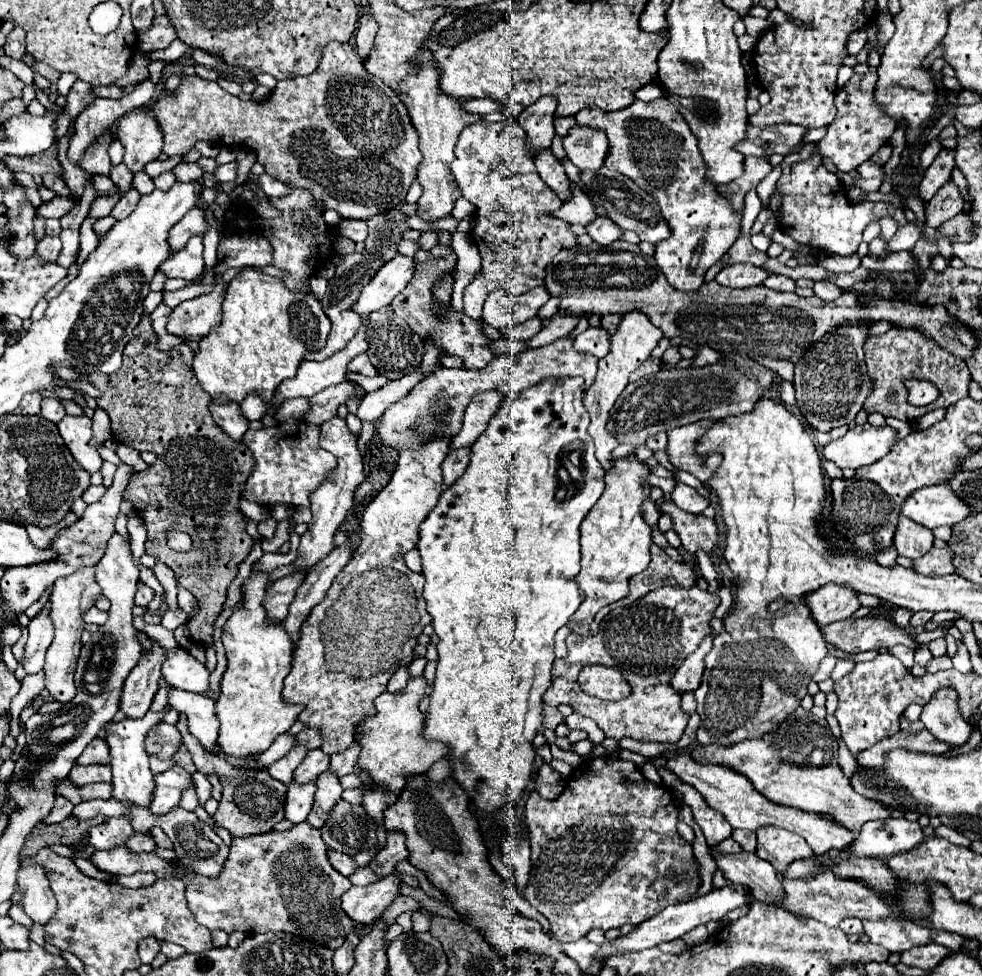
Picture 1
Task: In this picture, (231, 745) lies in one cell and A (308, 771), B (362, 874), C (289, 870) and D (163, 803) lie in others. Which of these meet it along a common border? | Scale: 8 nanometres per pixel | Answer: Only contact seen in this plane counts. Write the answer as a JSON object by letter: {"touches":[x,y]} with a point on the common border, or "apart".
{"A":"apart","B":"apart","C":"apart","D":"apart"}

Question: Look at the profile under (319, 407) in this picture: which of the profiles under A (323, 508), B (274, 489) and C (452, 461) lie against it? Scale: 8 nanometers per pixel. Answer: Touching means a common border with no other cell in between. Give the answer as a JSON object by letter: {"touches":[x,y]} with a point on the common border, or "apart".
{"A":{"touches":[328,419]},"B":{"touches":[311,423]},"C":"apart"}

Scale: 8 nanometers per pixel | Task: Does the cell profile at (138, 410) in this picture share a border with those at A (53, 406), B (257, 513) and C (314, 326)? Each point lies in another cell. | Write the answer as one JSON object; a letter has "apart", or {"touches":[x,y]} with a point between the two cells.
{"A":"apart","B":{"touches":[240,509]},"C":{"touches":[197,378]}}

